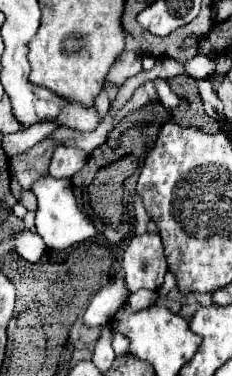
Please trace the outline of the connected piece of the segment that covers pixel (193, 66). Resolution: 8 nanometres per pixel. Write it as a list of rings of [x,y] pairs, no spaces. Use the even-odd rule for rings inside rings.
[[[198,55],[198,59],[188,59],[184,63],[180,63],[184,67],[184,71],[190,75],[190,77],[198,77],[198,79],[208,79],[212,73],[214,73],[214,59],[210,57],[204,57],[204,55]]]

